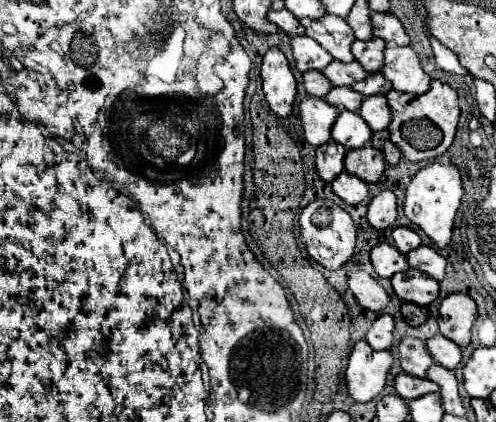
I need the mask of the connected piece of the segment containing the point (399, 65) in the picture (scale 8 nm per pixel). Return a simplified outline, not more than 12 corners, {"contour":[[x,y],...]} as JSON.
{"contour":[[385,44],[381,74],[399,92],[423,94],[431,78],[411,46]]}

